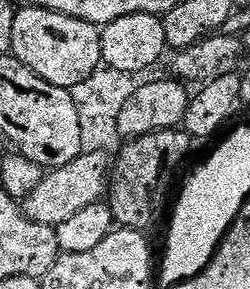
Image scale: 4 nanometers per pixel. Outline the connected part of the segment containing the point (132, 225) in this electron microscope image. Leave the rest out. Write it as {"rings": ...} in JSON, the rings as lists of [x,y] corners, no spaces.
{"rings":[[[184,128],[159,129],[128,140],[116,154],[111,169],[111,180],[107,185],[107,204],[113,212],[114,222],[126,229],[148,230],[148,225],[157,217],[169,180],[189,153],[191,138]]]}

